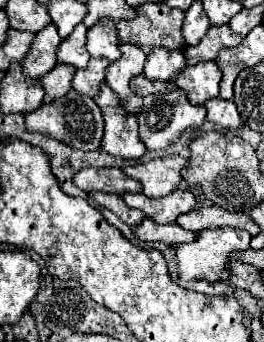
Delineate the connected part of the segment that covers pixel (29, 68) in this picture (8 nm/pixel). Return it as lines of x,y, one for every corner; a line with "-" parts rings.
53,23
45,25
45,29
37,31
35,39
29,47
29,53
21,61
21,67
25,69
25,73
33,79
49,73
49,69
53,69
57,65
55,49
59,43
61,43
61,37
57,35
57,27

